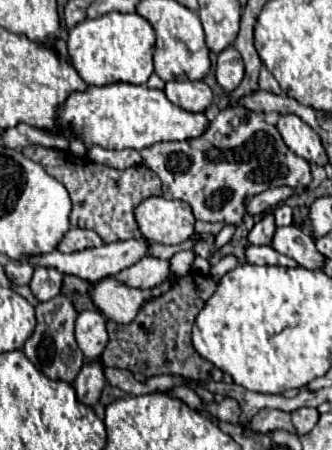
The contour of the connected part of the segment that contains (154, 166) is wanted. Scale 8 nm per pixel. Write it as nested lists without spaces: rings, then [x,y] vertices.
[[[228,107],[222,109],[212,121],[204,135],[188,141],[174,141],[174,143],[156,143],[152,147],[146,147],[140,151],[142,163],[152,169],[162,179],[162,191],[166,199],[180,199],[186,201],[194,209],[194,217],[200,221],[210,223],[234,223],[240,225],[246,215],[244,201],[252,195],[258,195],[266,191],[268,187],[292,187],[304,191],[310,181],[310,163],[296,153],[292,153],[286,143],[282,141],[278,129],[274,125],[268,125],[262,115],[244,109],[244,107]]]

